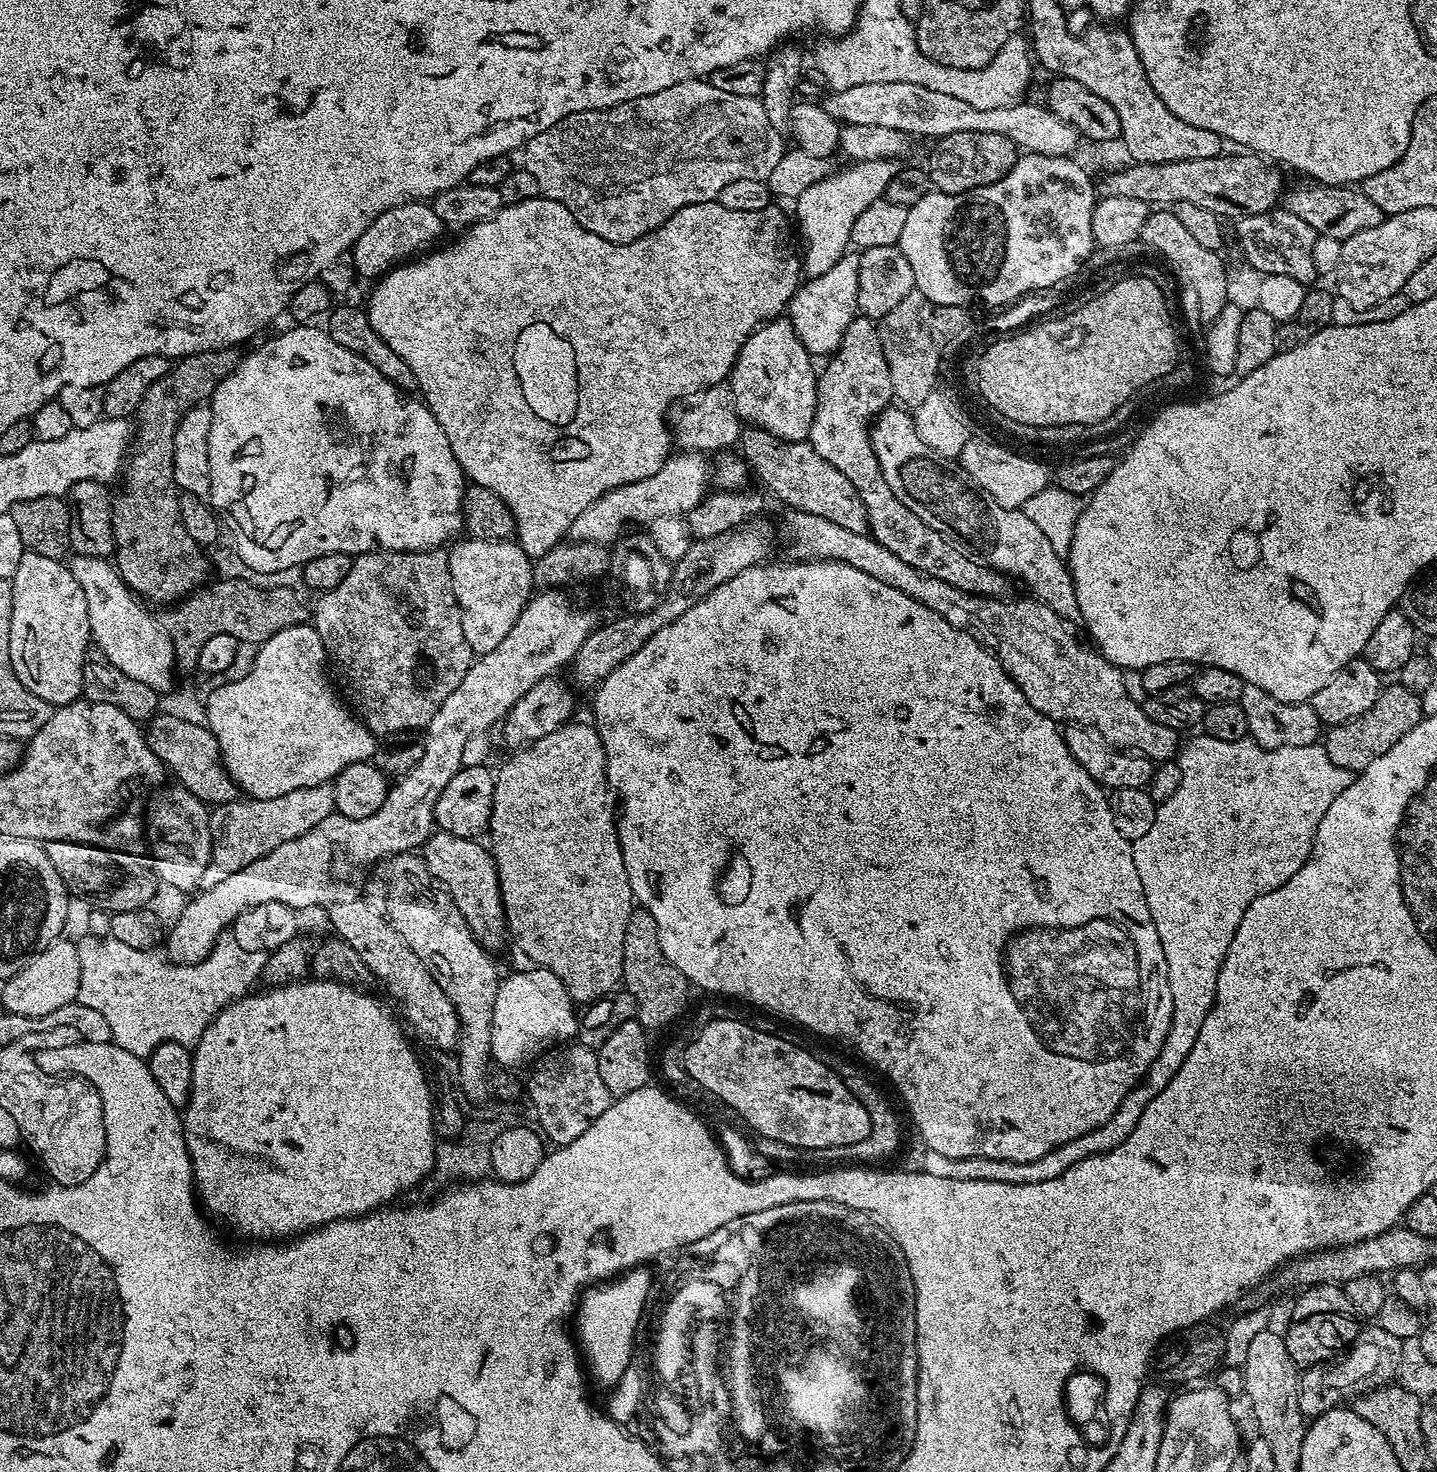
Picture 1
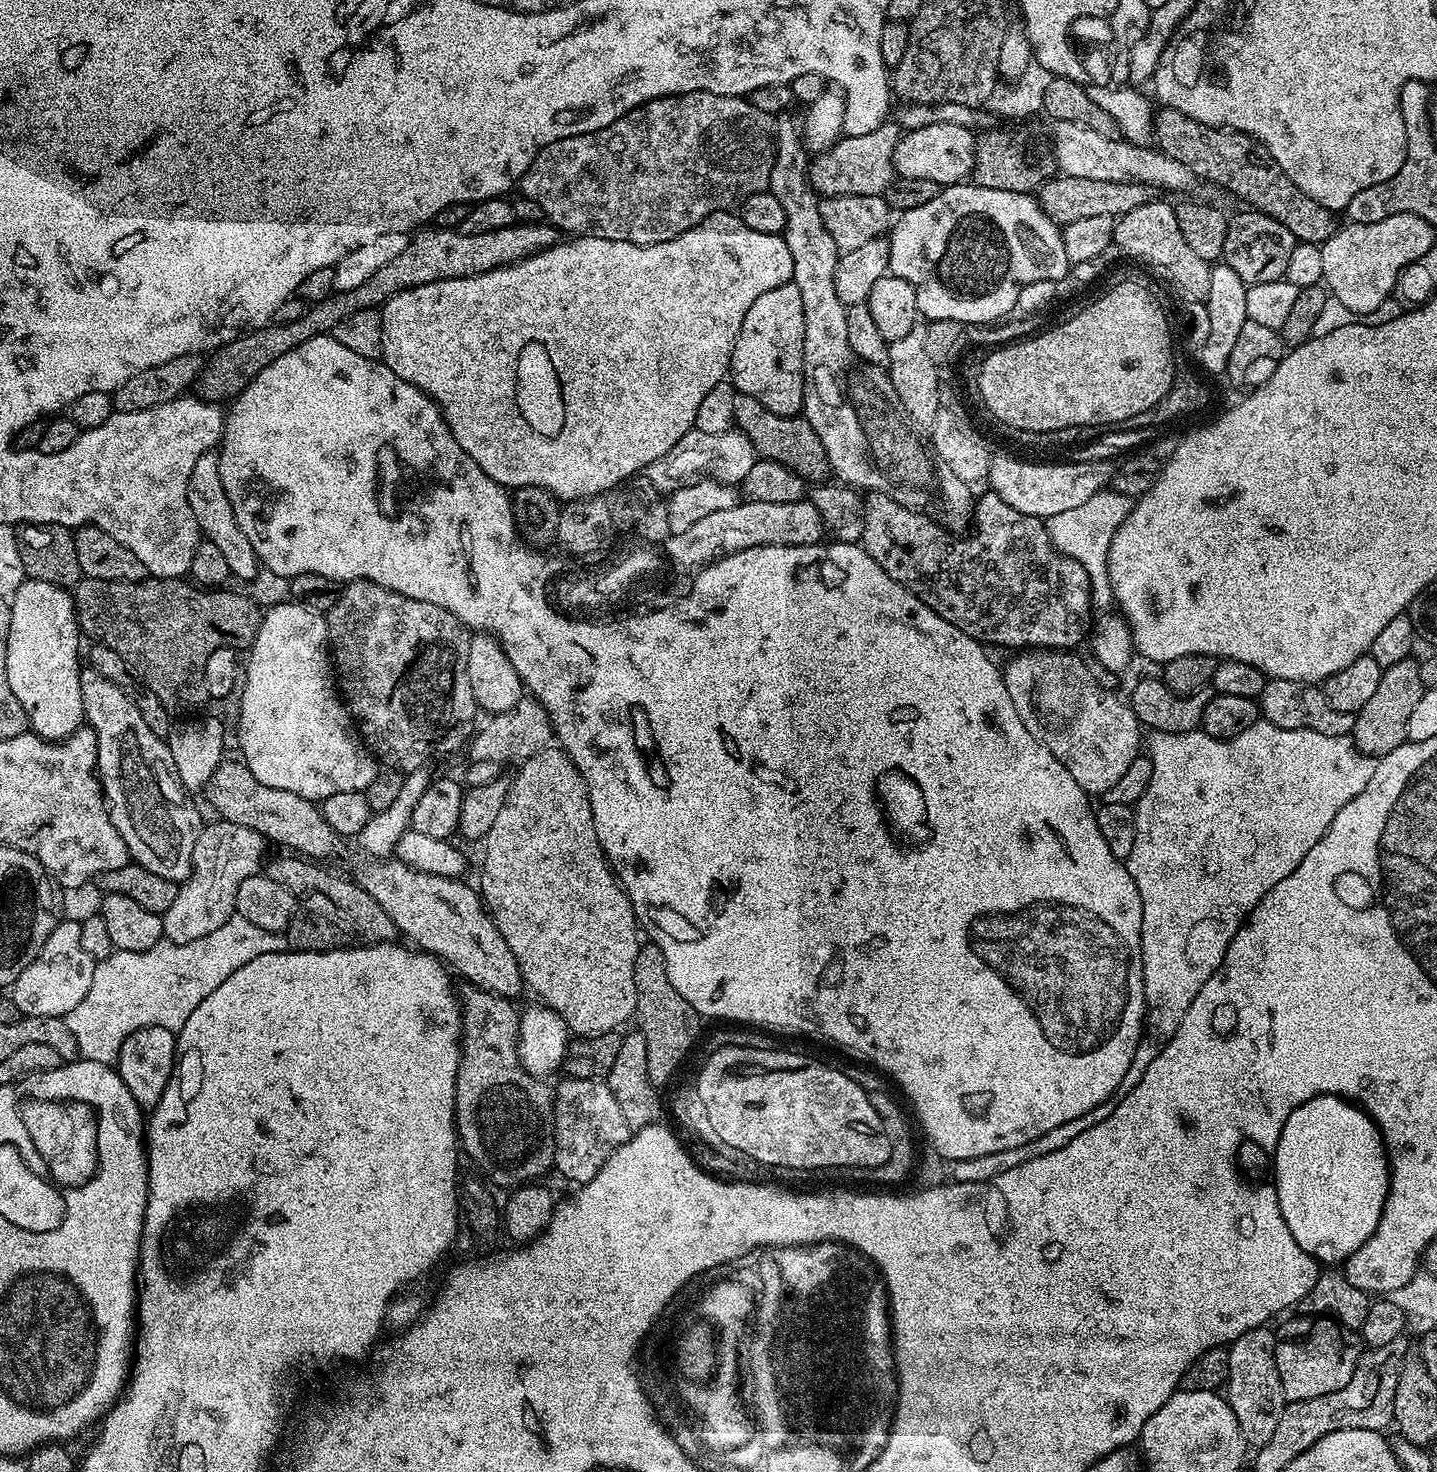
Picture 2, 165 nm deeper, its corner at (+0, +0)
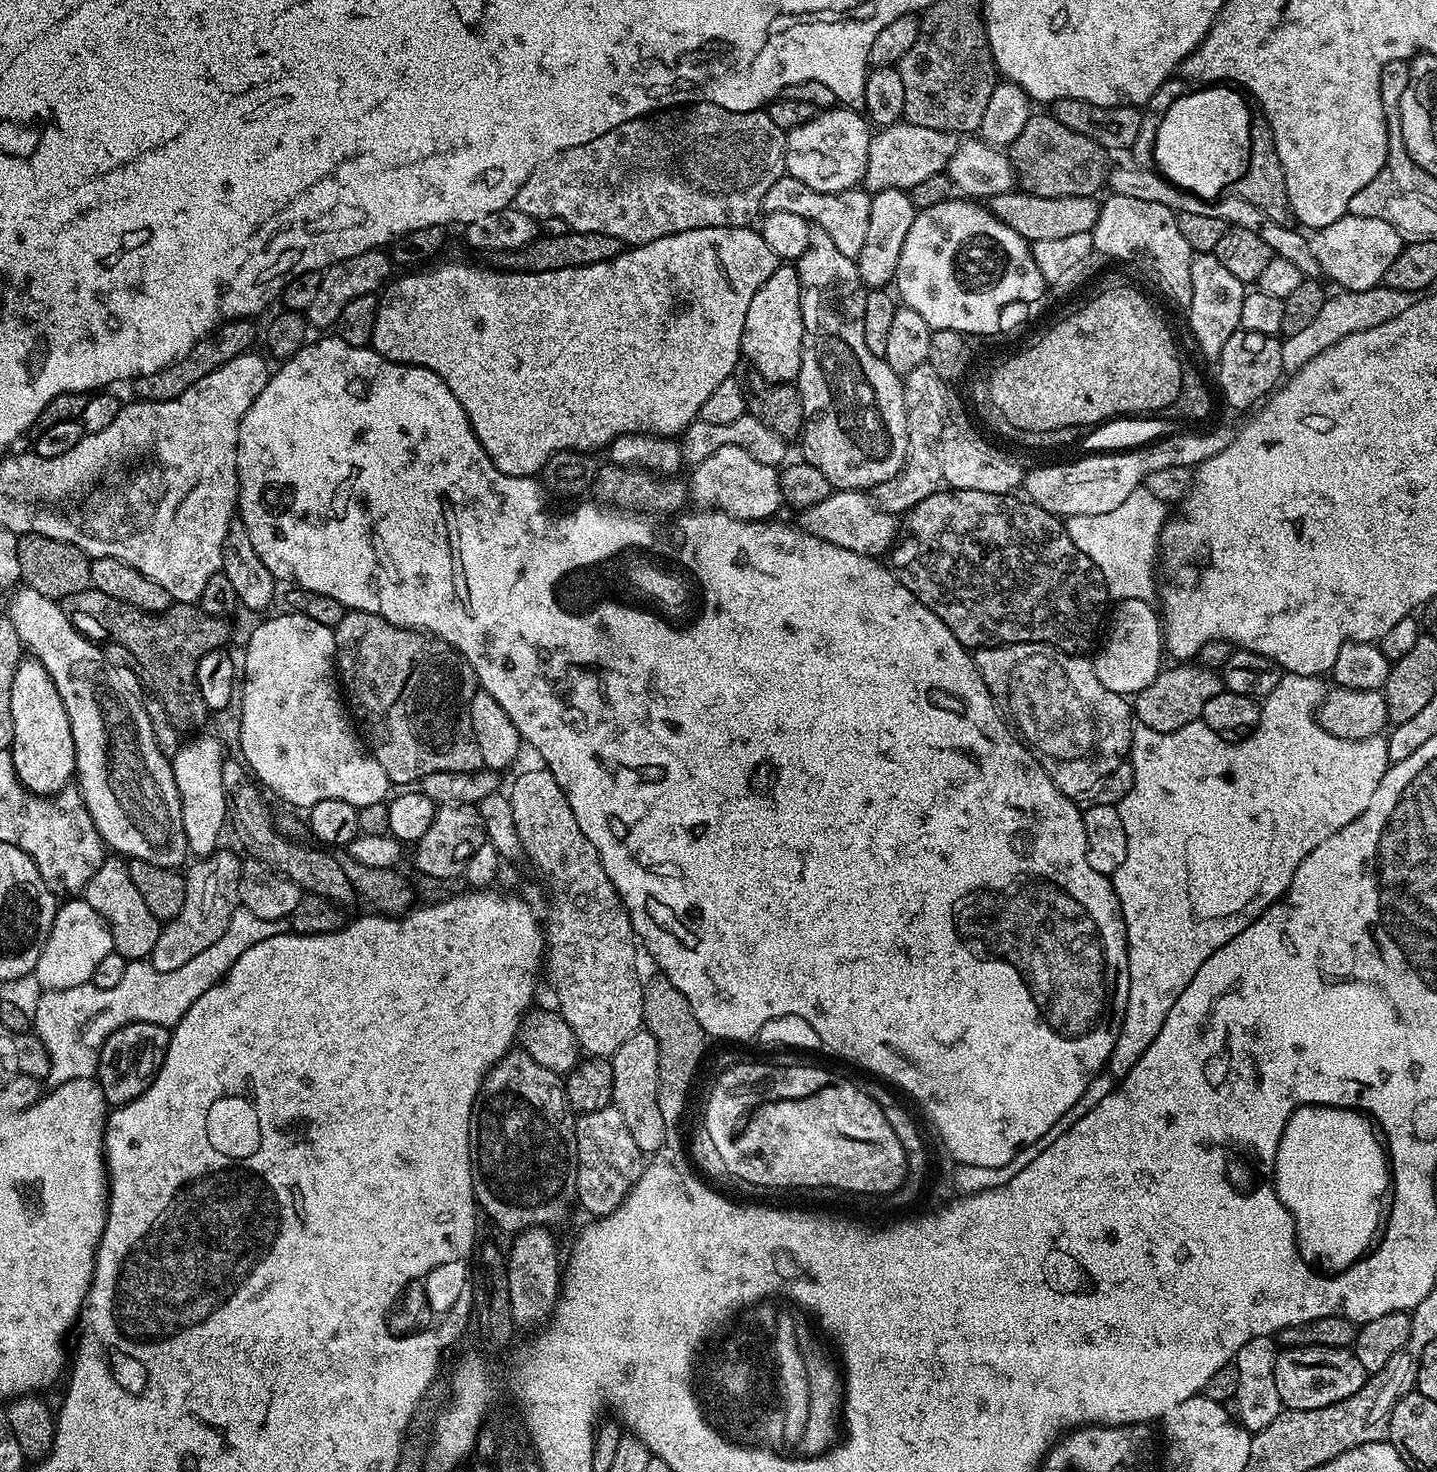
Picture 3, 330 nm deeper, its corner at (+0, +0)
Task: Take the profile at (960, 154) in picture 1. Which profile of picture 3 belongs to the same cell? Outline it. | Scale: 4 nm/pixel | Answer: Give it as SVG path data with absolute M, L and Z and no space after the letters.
M1033 114L1022 126L1022 134L1007 149L1017 181L1025 180L1027 189L1040 196L1091 196L1105 187L1110 163L1109 153L1086 134L1076 132L1055 115Z

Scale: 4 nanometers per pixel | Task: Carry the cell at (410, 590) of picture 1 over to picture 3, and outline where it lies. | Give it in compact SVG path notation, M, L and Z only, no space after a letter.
M345 611L342 622L334 630L334 642L336 643L336 671L339 676L338 683L342 689L342 695L347 707L351 709L350 716L358 725L359 735L372 756L380 763L382 770L386 770L389 781L396 786L408 786L411 782L419 781L426 774L438 774L439 772L475 772L481 767L478 742L474 738L474 730L470 722L468 707L472 701L474 691L474 677L472 667L464 660L463 654L457 652L451 644L445 640L437 640L435 636L427 635L414 628L399 628L390 622L386 622L381 616L366 614L365 612Z

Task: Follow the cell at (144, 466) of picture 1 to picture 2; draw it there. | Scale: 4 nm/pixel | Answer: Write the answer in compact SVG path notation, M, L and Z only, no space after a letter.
M517 222L506 226L502 230L490 230L490 234L462 234L455 227L432 227L436 226L428 226L417 231L409 239L406 250L402 250L402 254L398 254L393 260L386 262L386 266L374 270L374 274L370 274L370 278L366 278L366 282L354 286L354 290L336 292L322 302L311 305L294 322L286 322L285 324L273 322L256 329L254 332L245 332L237 340L231 340L229 344L224 344L216 349L207 357L204 370L200 373L198 381L200 399L213 402L231 402L235 400L242 390L246 390L246 386L250 386L250 382L254 382L254 378L258 378L258 374L262 374L262 370L266 370L266 366L270 366L270 362L282 358L282 354L290 354L290 350L294 350L294 346L302 346L302 342L310 342L310 338L315 336L327 336L335 333L338 322L342 322L342 318L350 318L350 314L358 314L358 310L383 309L387 300L394 298L402 290L414 286L426 286L426 282L442 282L450 278L470 278L478 274L486 274L495 268L505 268L508 264L517 264L519 260L525 260L527 256L537 256L542 250L553 248L558 243L557 229L548 222L536 224Z

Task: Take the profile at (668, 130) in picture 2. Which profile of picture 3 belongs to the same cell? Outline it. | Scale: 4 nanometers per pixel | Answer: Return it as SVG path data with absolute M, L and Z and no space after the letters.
M686 104L674 108L666 108L659 112L653 112L651 116L640 116L625 124L619 124L614 130L586 142L582 146L574 146L570 150L562 150L554 154L548 160L542 161L539 166L526 178L526 182L518 190L514 207L522 210L522 214L530 214L537 218L555 216L568 222L573 232L597 232L598 234L610 234L618 238L625 245L635 246L654 242L658 238L666 238L670 234L678 234L695 228L743 228L751 225L761 215L766 198L766 190L778 182L786 174L784 155L788 138L785 129L774 126L770 122L767 111L735 112L726 110L722 106L713 104Z

